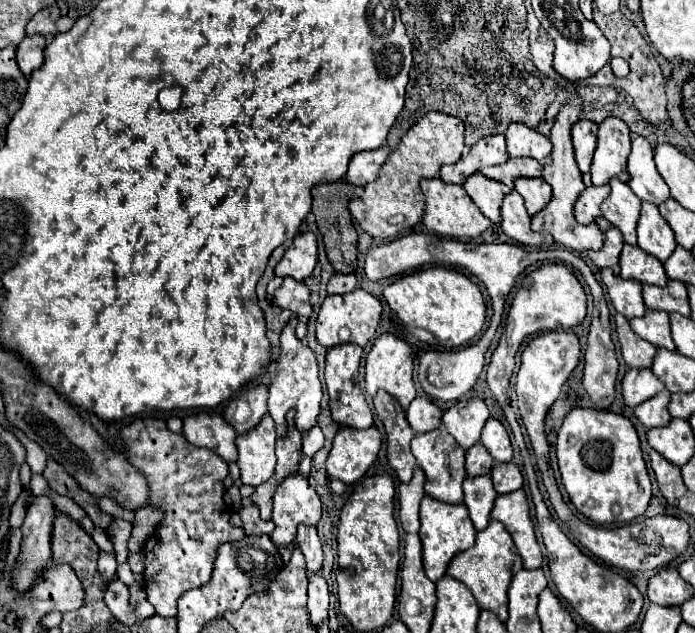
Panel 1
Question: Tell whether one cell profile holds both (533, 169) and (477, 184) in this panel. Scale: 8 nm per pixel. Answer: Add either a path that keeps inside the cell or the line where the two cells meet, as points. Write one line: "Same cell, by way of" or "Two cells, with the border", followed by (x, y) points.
Two cells, with the border (480, 172), (485, 177), (493, 179), (493, 181), (498, 181), (503, 185), (507, 185), (507, 187), (510, 187), (512, 190)

